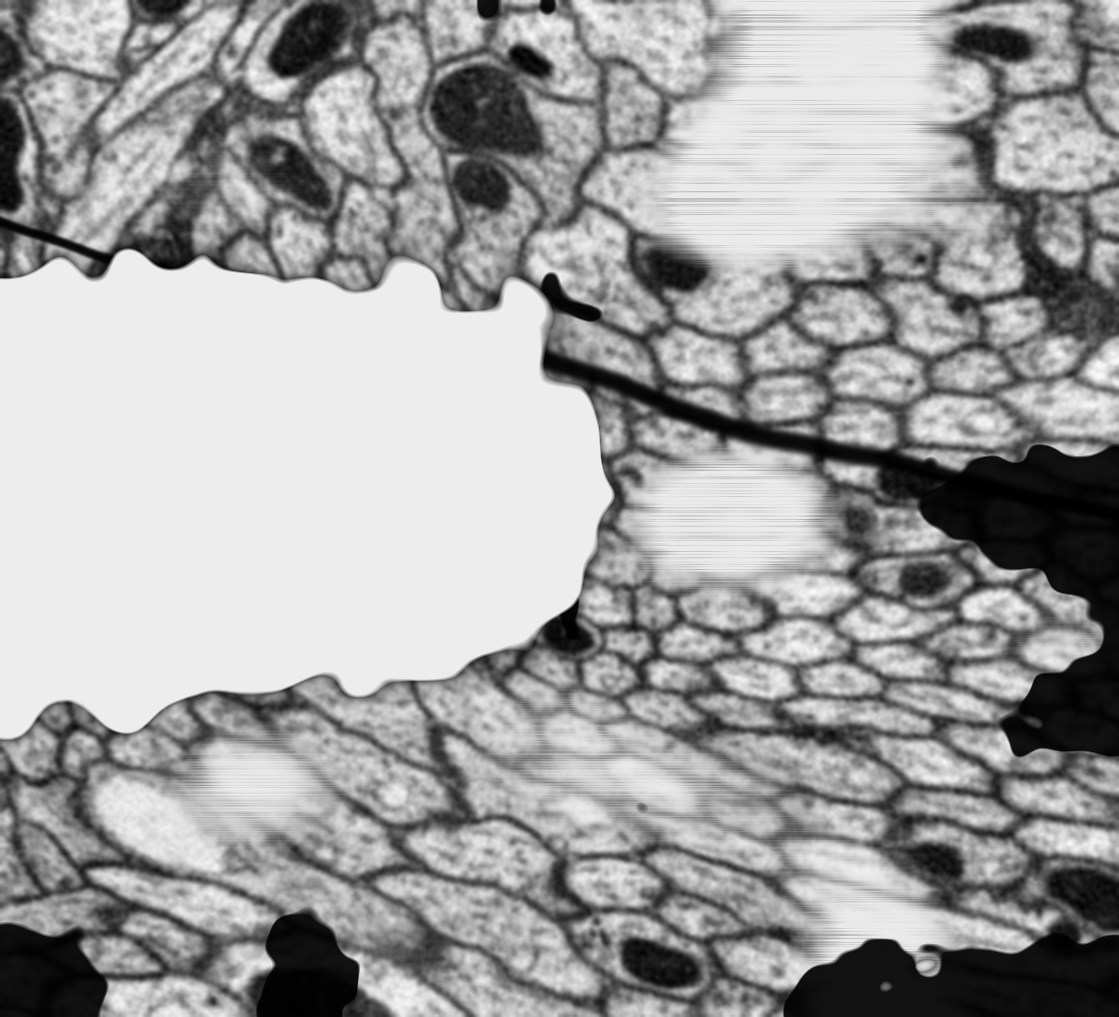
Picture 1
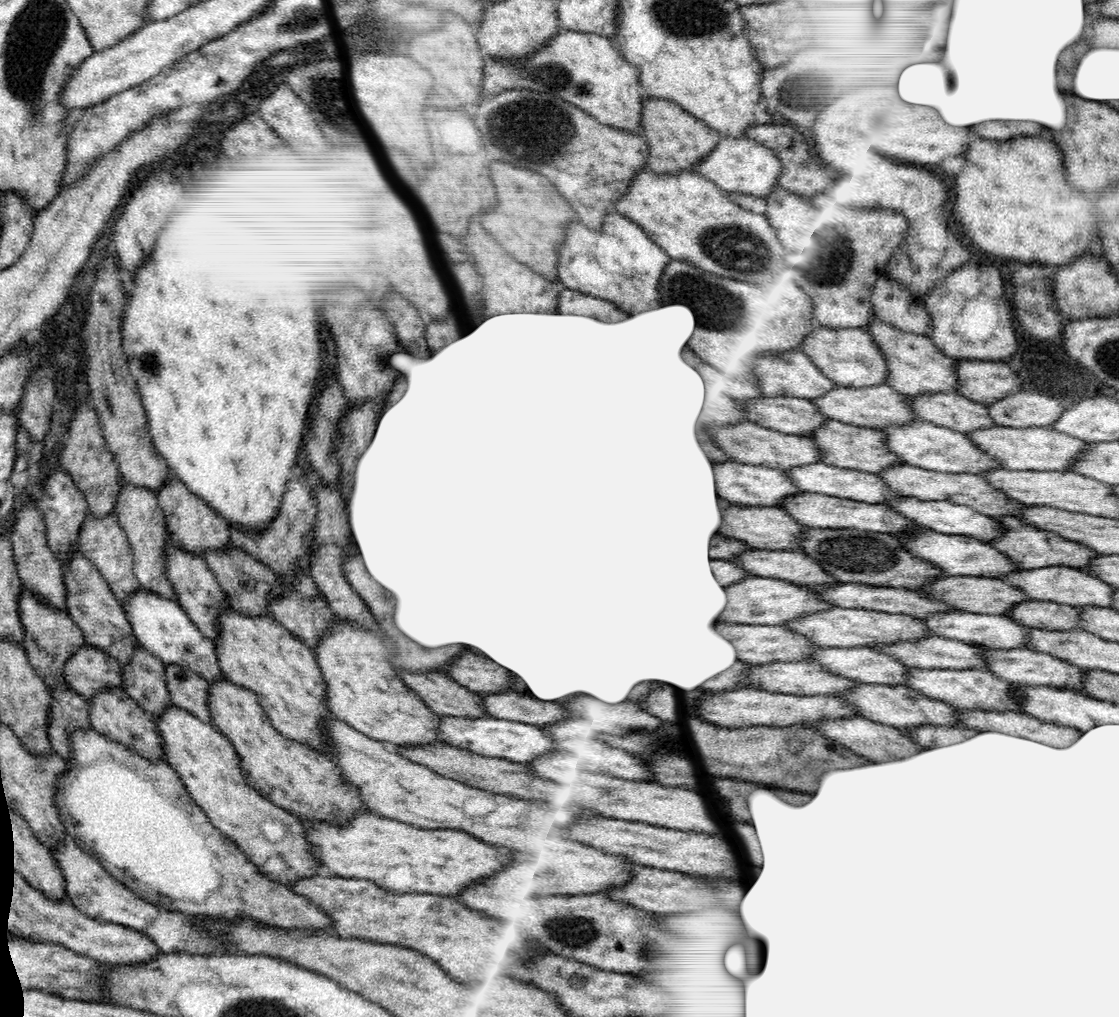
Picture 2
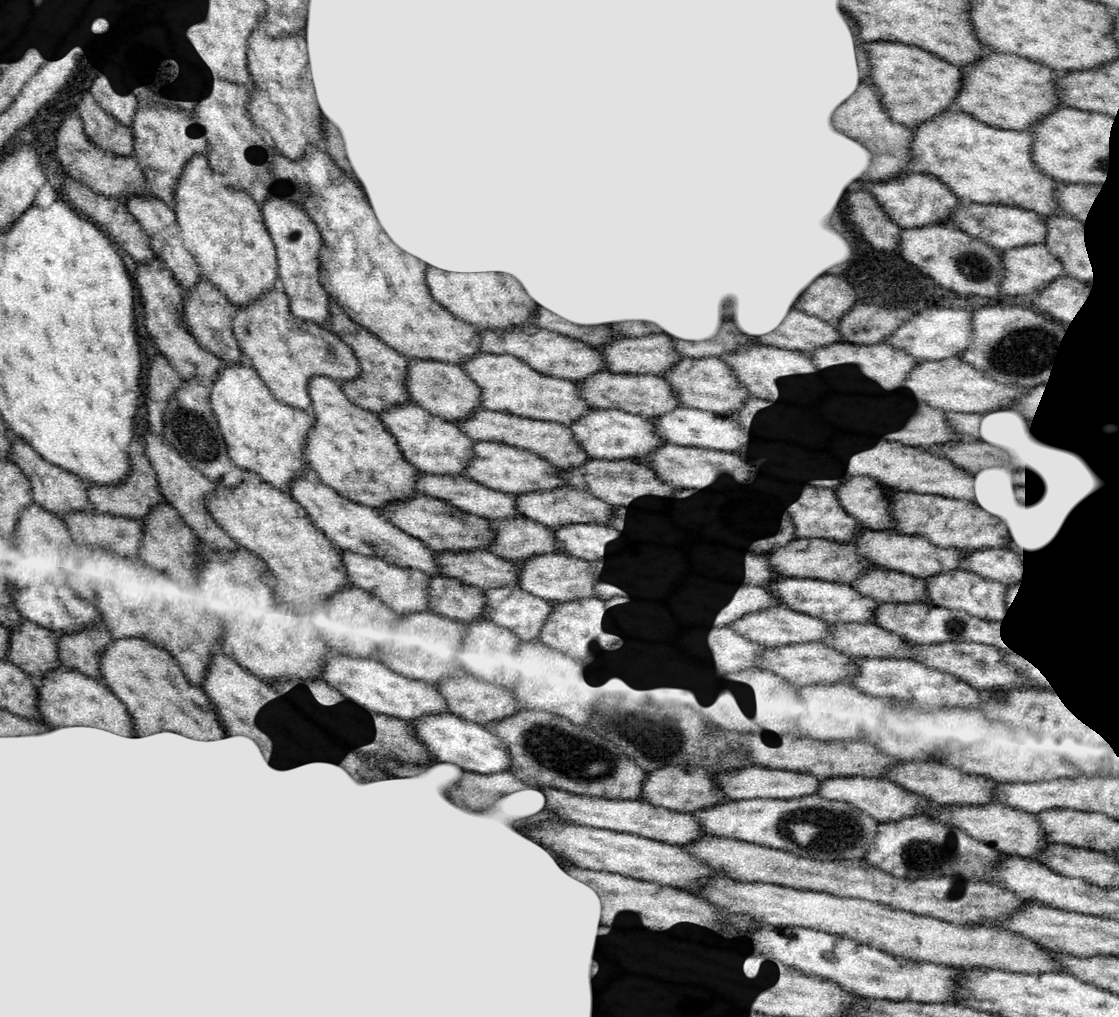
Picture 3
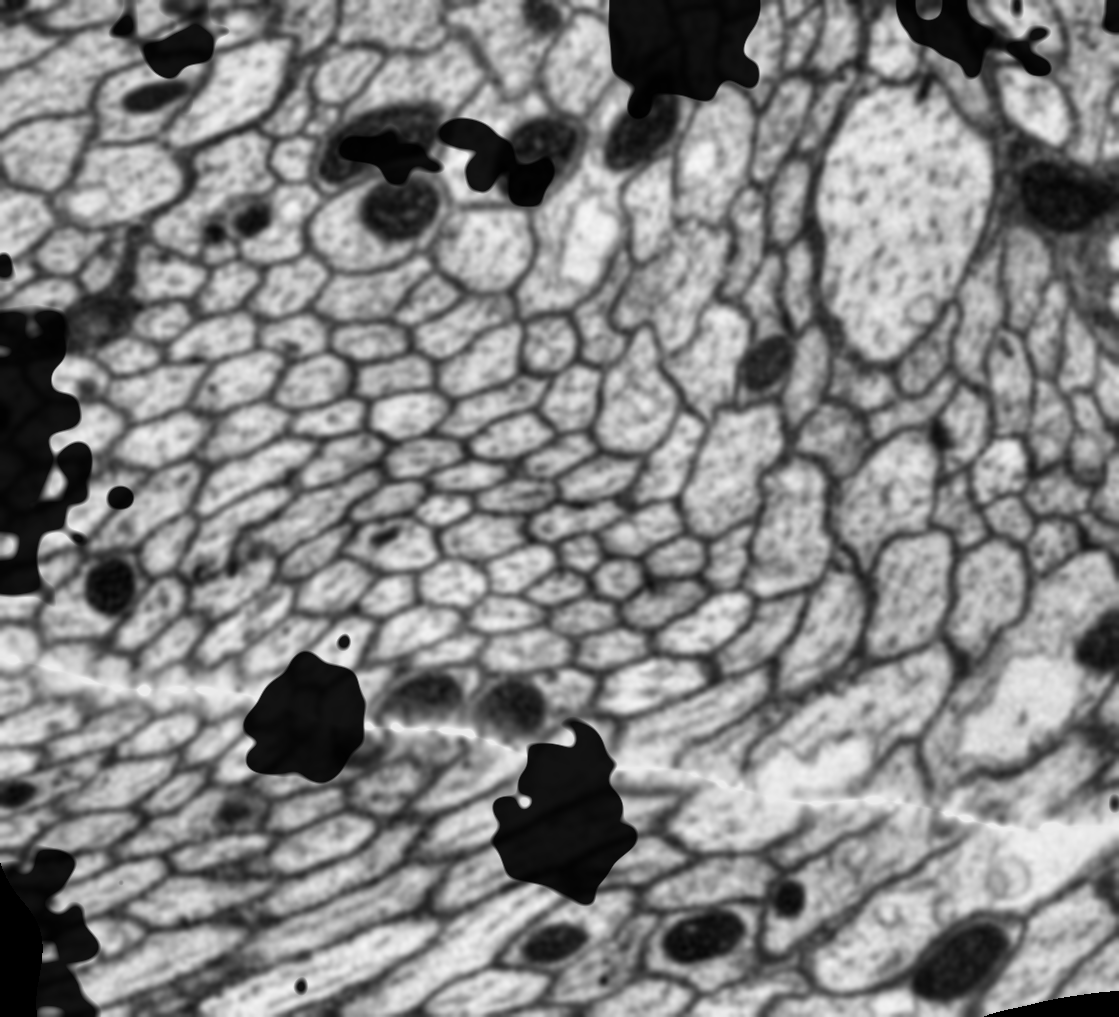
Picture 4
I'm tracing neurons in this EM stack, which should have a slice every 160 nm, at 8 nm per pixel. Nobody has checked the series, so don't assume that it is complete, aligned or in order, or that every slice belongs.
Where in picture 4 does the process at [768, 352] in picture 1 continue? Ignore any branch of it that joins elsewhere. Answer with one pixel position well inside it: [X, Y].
[349, 298]

